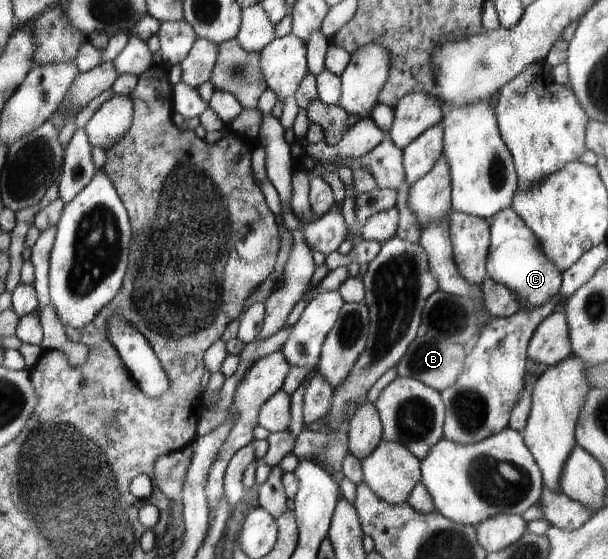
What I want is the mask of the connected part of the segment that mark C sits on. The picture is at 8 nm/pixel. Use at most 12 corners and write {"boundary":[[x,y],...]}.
{"boundary":[[512,207],[493,215],[488,278],[523,310],[563,287]]}

